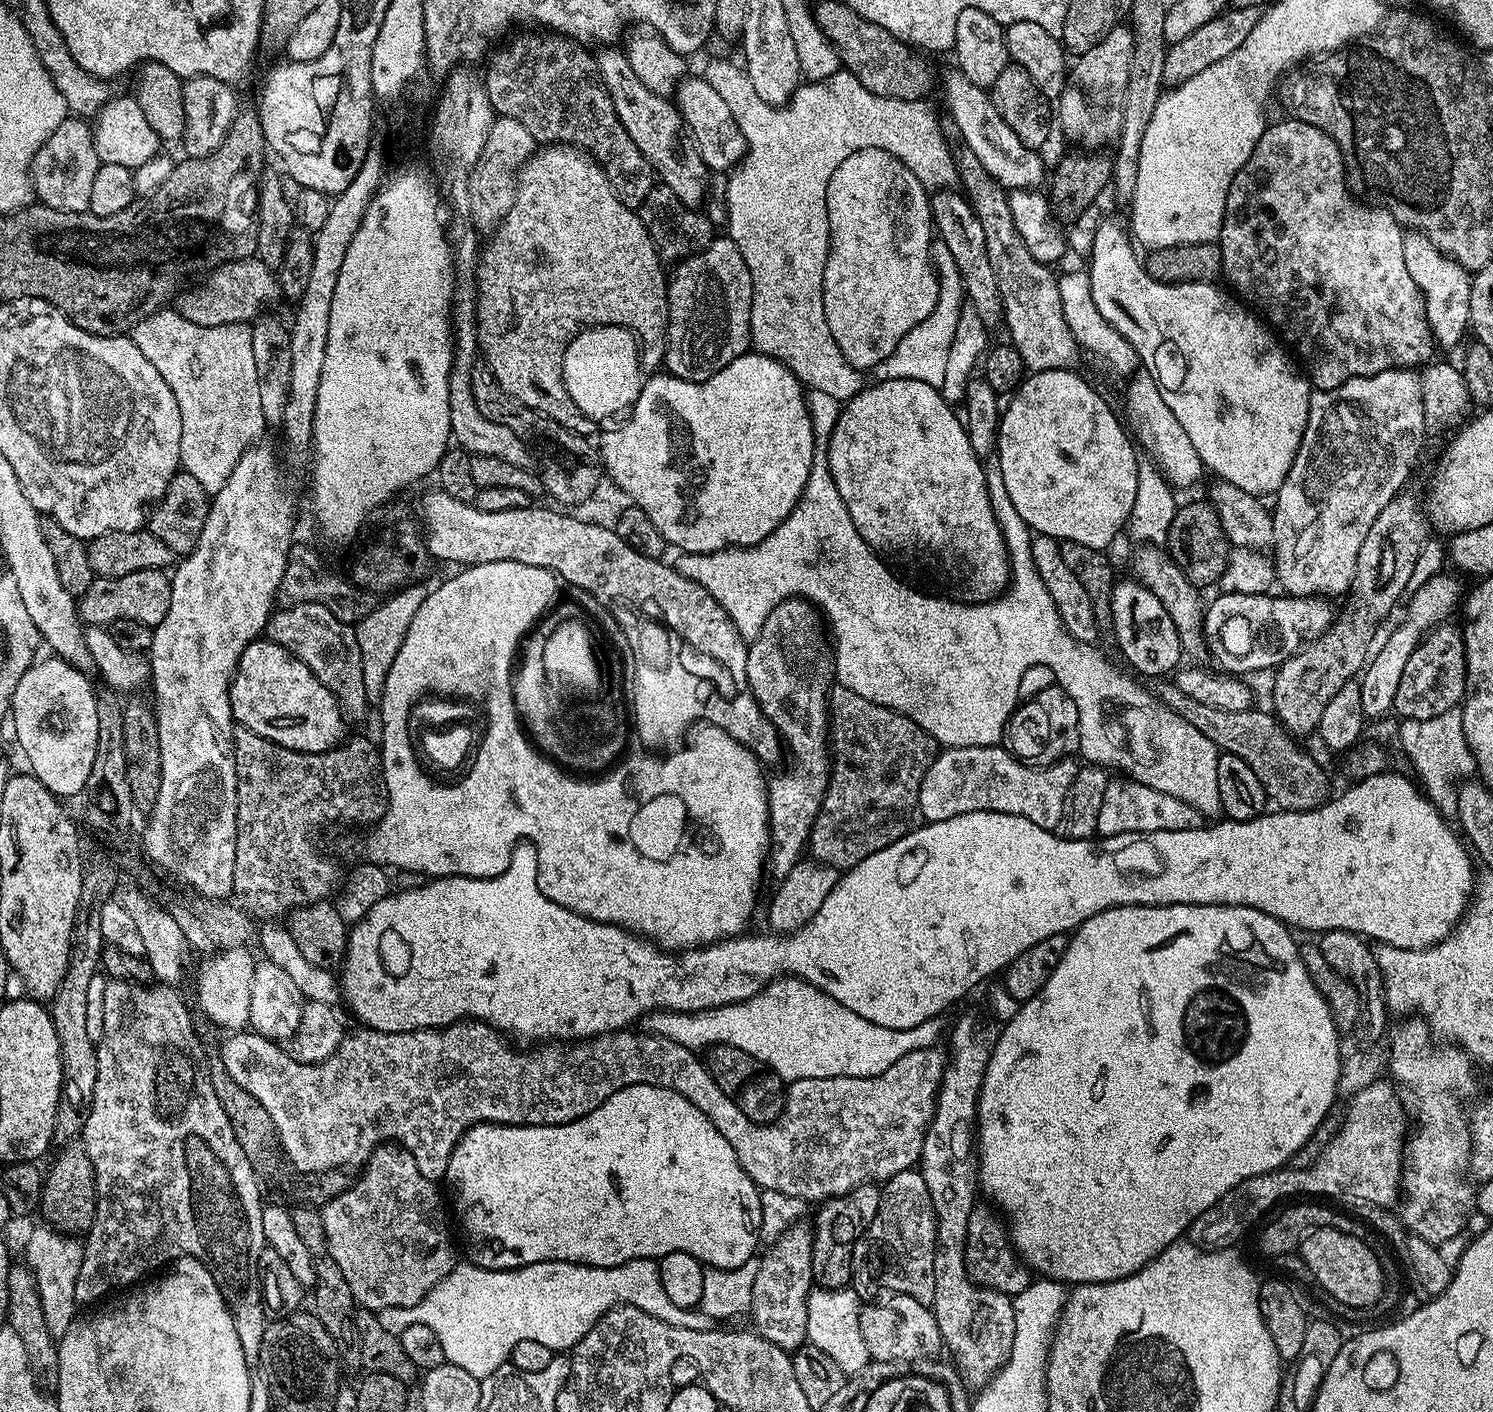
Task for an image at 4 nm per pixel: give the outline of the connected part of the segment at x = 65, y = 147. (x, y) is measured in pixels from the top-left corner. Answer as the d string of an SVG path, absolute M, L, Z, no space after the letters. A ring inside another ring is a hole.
M84 118L64 120L58 130L54 130L50 138L46 138L46 142L32 159L32 191L35 199L54 210L88 211L90 189L94 186L94 174L98 174L100 165L89 121Z

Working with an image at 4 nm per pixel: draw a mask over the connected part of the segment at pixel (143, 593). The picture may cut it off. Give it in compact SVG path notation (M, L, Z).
M163 568L134 570L134 574L93 579L92 585L78 596L78 616L85 625L107 626L115 620L142 622L155 628L170 610L172 581Z

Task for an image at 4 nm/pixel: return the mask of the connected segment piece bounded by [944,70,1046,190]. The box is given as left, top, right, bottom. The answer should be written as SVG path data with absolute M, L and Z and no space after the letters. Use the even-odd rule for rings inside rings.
M951 70L944 76L944 96L948 99L948 112L960 131L963 147L970 149L973 154L986 166L986 170L998 181L1005 190L1031 188L1033 190L1045 183L1044 160L1041 153L1034 148L1028 148L1020 141L1018 134L1006 126L1002 114L994 106L991 95L985 89L974 86L966 74Z

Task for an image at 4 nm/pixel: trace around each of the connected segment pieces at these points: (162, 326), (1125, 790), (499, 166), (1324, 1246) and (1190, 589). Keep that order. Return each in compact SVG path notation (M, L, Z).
M161 310L138 322L130 333L132 340L146 358L162 374L178 402L182 418L180 435L180 468L189 472L210 494L222 490L230 470L242 458L246 449L257 443L256 435L266 427L262 414L262 397L258 394L258 370L254 370L254 349L250 347L252 330L248 324L198 326L182 318L175 310Z
M1131 778L1109 779L1106 794L1102 798L1102 810L1098 813L1097 833L1100 836L1113 836L1123 832L1153 832L1154 830L1194 830L1201 827L1202 817L1194 806L1162 794L1150 786L1140 784Z
M496 116L492 128L488 132L484 153L468 178L470 190L470 210L472 219L476 221L476 230L481 237L491 237L493 232L510 214L510 208L516 201L516 189L520 179L520 170L525 162L538 150L538 141L532 137L530 130L522 126L522 122L514 122L514 118Z
M1319 1228L1308 1233L1298 1244L1300 1256L1308 1272L1320 1283L1320 1288L1331 1299L1346 1306L1367 1310L1376 1306L1383 1294L1386 1277L1376 1252L1367 1244L1364 1236L1346 1234L1337 1228Z
M1140 546L1136 557L1132 560L1132 568L1136 571L1135 579L1144 585L1151 596L1158 598L1162 606L1166 606L1166 614L1170 614L1178 630L1181 649L1185 653L1200 651L1203 653L1206 648L1204 640L1206 600L1200 597L1203 595L1198 591L1196 585L1188 581L1186 574L1182 574L1182 570L1172 561L1172 557L1160 546Z

